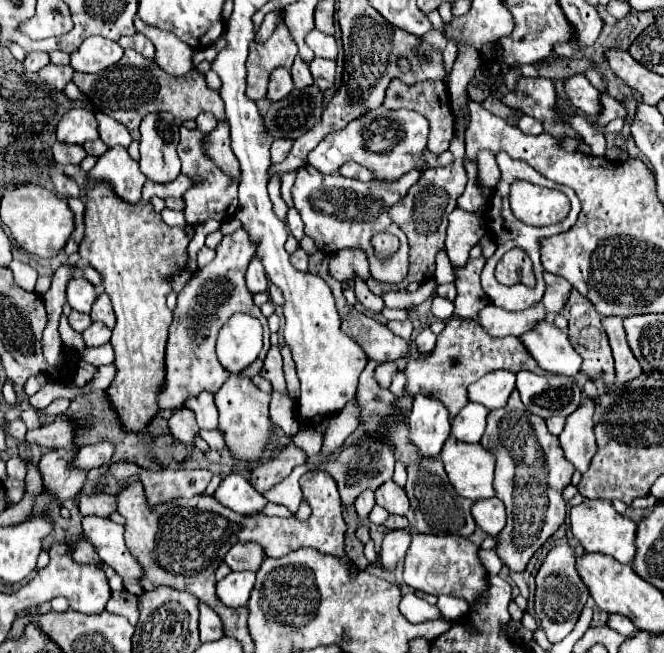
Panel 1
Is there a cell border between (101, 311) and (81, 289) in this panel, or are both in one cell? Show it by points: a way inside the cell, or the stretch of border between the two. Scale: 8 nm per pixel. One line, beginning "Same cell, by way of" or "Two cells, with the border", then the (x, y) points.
Two cells, with the border (89, 314), (91, 312), (91, 307), (93, 306), (95, 299), (97, 299), (98, 297), (99, 291)

